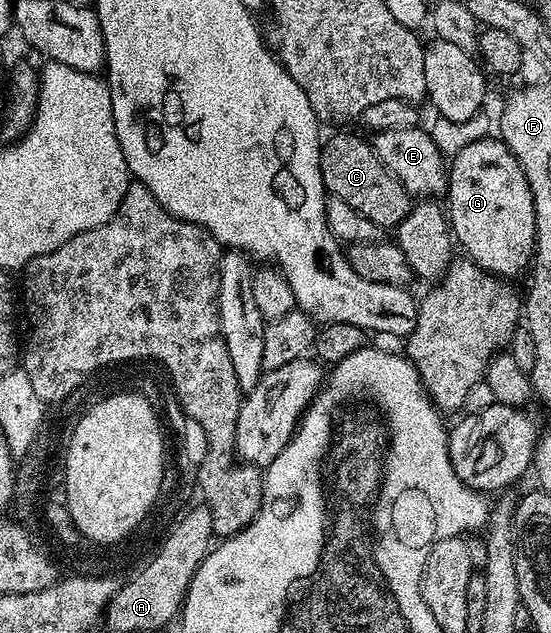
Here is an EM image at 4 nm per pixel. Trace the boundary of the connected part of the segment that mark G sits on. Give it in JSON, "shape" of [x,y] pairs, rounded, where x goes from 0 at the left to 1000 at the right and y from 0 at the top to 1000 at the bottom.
{"shape":[[[904,218],[851,224],[844,237],[824,242],[815,253],[808,333],[815,343],[817,365],[828,387],[840,390],[838,403],[893,436],[935,439],[958,428],[971,395],[971,333],[967,306],[946,269],[946,256]]]}

